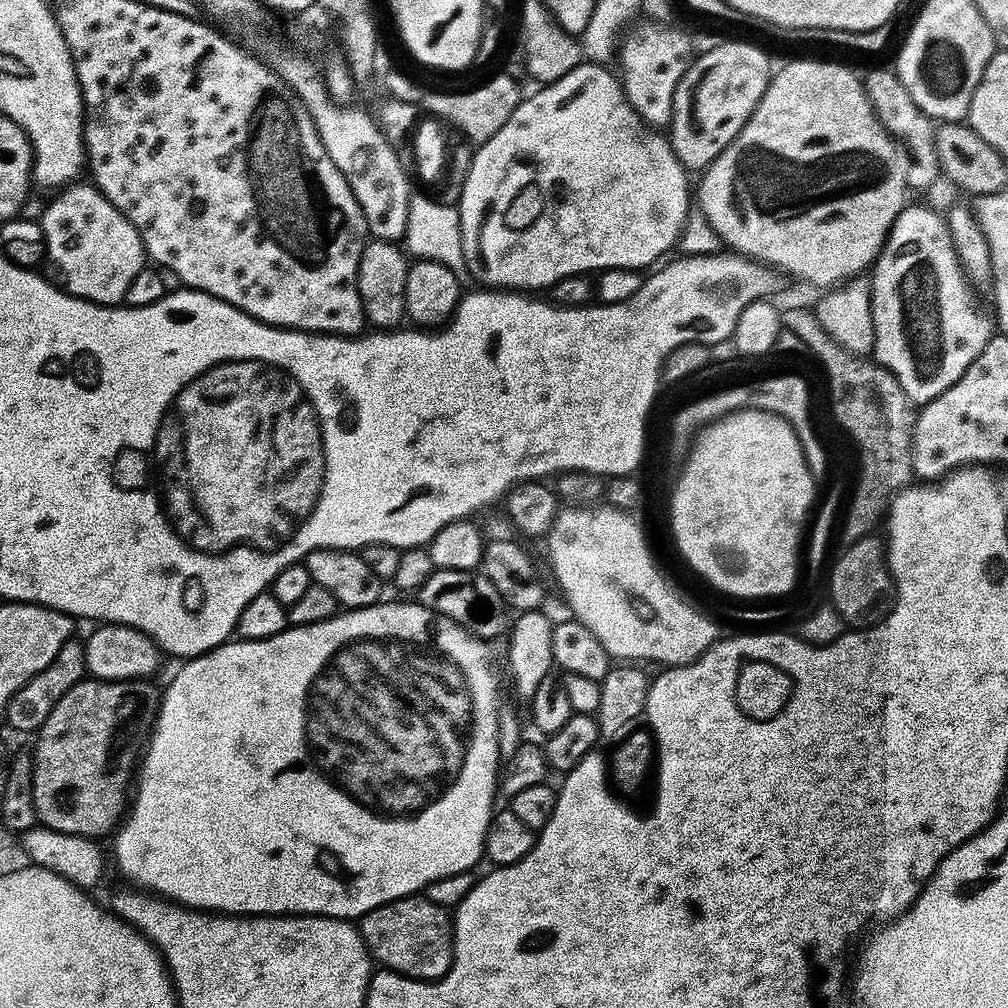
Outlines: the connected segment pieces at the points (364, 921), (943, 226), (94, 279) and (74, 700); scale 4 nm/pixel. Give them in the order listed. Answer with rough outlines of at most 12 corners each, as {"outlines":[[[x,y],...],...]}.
{"outlines":[[[420,894],[359,917],[377,965],[435,982],[454,955],[449,913]],[[898,214],[870,269],[875,363],[913,405],[986,350],[948,221]],[[91,182],[38,216],[63,287],[119,305],[146,266],[138,230]],[[85,678],[38,729],[43,827],[89,838],[126,808],[142,680]]]}

